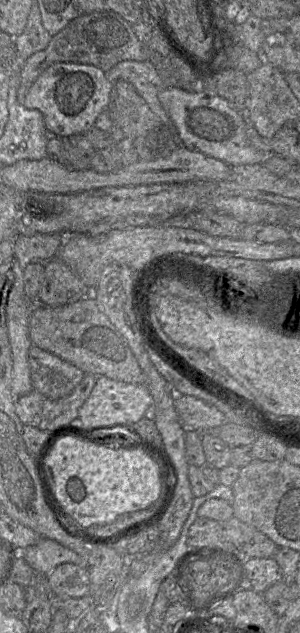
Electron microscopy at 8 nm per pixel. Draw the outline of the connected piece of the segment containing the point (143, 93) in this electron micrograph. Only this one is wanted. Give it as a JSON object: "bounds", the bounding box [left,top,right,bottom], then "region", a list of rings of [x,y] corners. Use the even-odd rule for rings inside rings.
{"bounds":[105,61,171,123],"region":[[[122,61],[105,73],[111,82],[125,80],[136,90],[146,106],[156,114],[163,123],[171,122],[158,100],[160,86],[165,84],[157,73],[143,61]]]}

